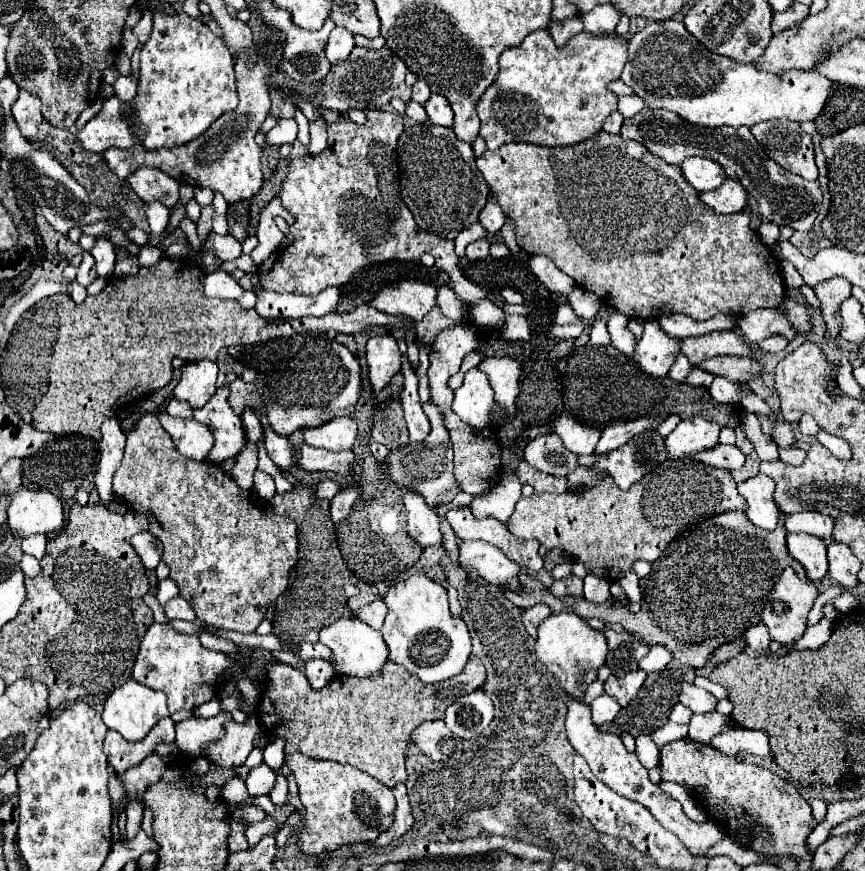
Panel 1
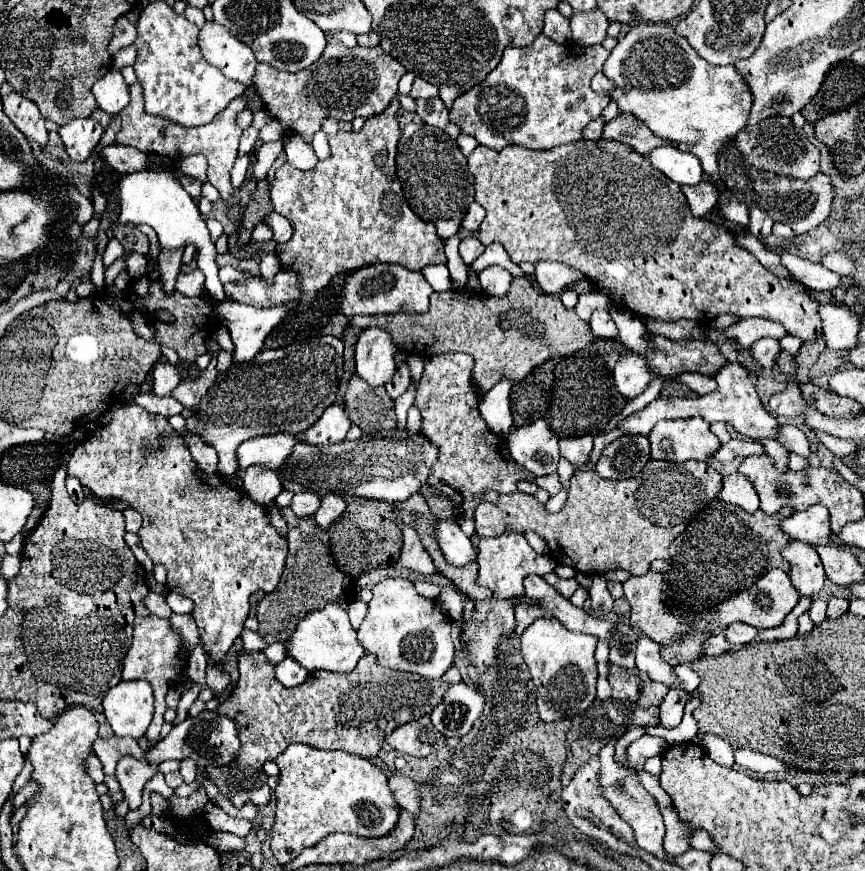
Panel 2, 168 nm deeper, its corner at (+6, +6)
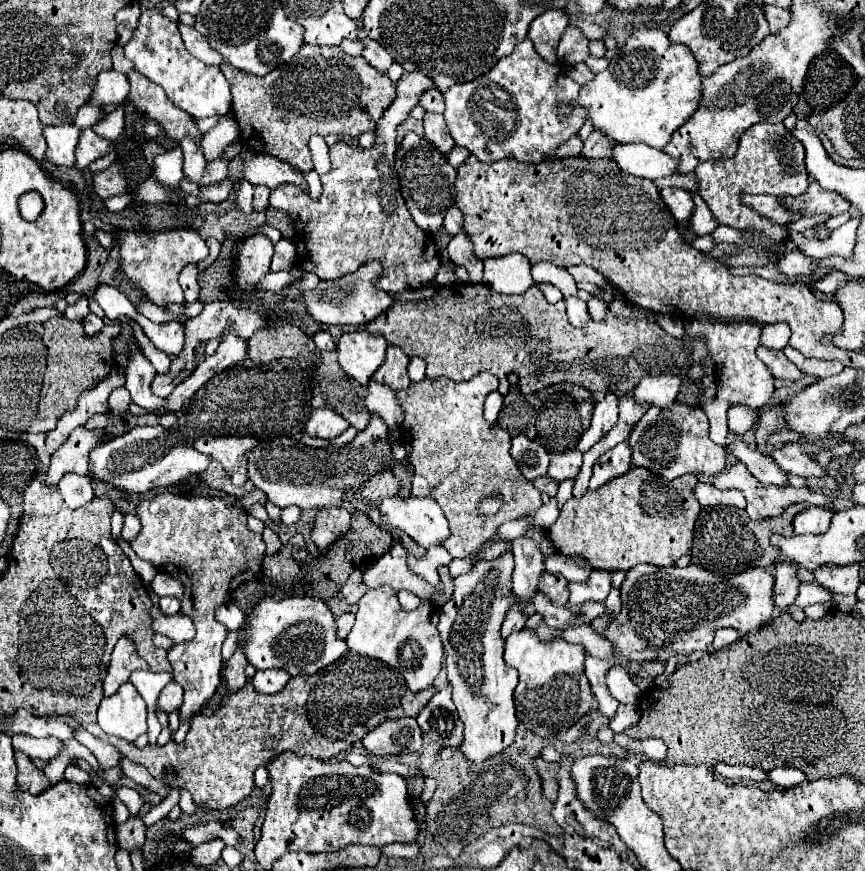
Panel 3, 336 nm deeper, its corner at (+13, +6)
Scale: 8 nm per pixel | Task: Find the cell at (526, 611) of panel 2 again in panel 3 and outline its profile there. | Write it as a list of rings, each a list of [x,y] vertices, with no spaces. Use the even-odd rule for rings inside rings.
[[[514,605],[514,607],[506,613],[506,619],[504,619],[504,623],[502,623],[502,637],[506,639],[510,633],[524,629],[526,621],[528,621],[528,619],[524,619],[524,615],[520,615],[520,611],[516,611],[516,605]]]

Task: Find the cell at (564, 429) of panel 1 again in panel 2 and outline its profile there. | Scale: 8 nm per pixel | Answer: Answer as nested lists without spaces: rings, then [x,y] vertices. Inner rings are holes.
[[[585,435],[585,437],[561,439],[559,447],[561,447],[561,457],[565,457],[571,465],[581,467],[587,463],[589,453],[593,451],[593,437]]]

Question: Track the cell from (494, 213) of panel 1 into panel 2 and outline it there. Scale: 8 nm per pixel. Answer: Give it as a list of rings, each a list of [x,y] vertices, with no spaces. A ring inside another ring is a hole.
[[[471,203],[469,209],[467,209],[467,215],[465,215],[463,223],[461,223],[461,227],[465,227],[471,233],[475,233],[477,227],[479,227],[479,223],[483,221],[483,215],[485,215],[483,207],[479,207],[479,203]]]

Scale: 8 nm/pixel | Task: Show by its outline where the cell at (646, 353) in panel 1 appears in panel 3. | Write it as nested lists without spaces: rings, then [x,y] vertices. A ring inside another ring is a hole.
[[[606,393],[604,399],[600,399],[594,407],[594,413],[592,413],[592,423],[590,423],[590,429],[582,435],[580,443],[578,443],[578,449],[582,453],[586,453],[604,433],[608,433],[614,425],[616,425],[616,419],[618,419],[618,403],[620,399],[624,399],[624,395],[620,393]]]

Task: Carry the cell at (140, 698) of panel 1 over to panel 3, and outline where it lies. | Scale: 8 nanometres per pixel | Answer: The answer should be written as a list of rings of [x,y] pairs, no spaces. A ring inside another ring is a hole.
[[[128,681],[120,689],[104,697],[98,709],[98,725],[108,733],[126,741],[136,741],[146,733],[146,703]]]

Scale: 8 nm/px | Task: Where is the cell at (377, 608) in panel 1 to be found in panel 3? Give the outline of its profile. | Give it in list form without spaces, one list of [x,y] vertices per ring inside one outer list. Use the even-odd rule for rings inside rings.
[[[344,613],[344,615],[340,615],[340,617],[336,619],[336,625],[338,625],[338,637],[340,637],[340,639],[344,639],[344,637],[350,633],[352,623],[354,623],[354,613]]]

